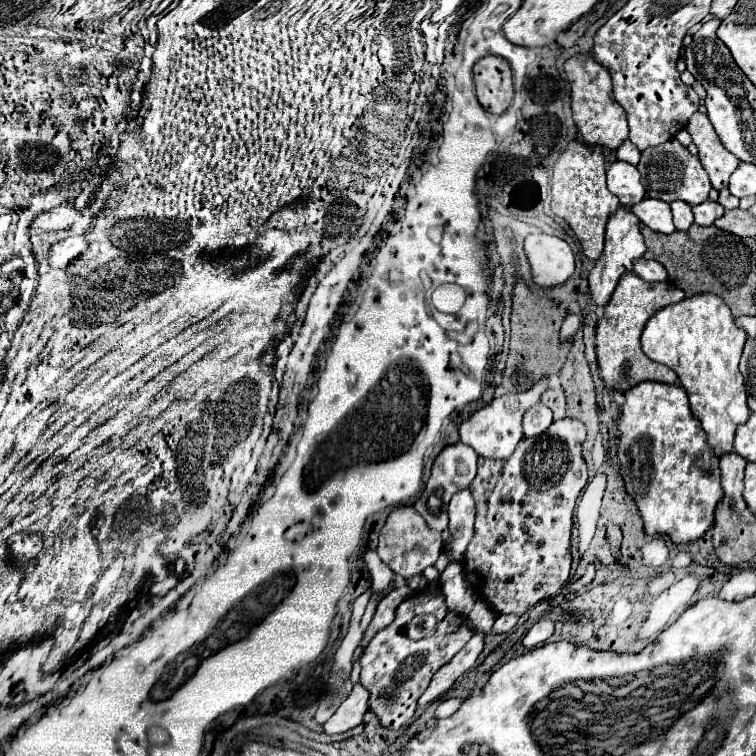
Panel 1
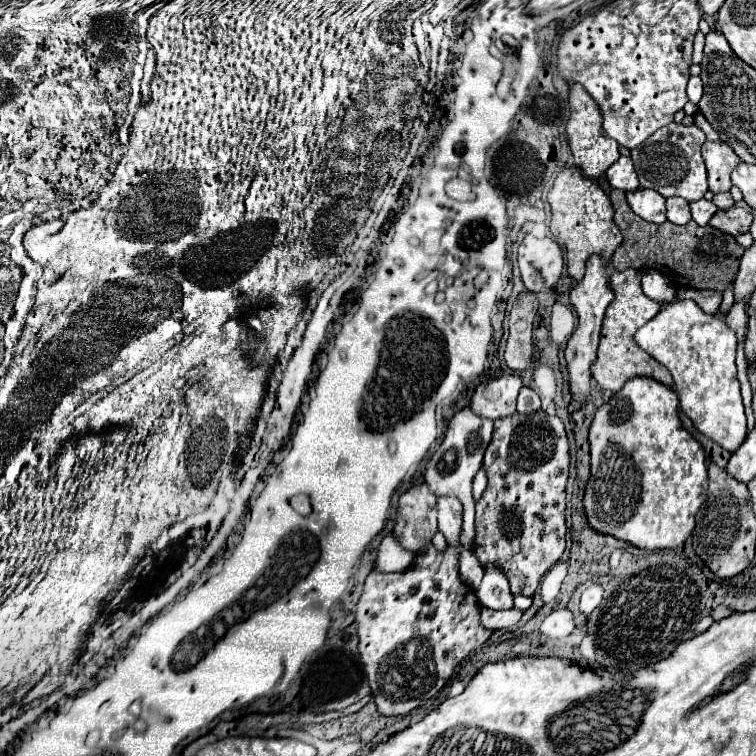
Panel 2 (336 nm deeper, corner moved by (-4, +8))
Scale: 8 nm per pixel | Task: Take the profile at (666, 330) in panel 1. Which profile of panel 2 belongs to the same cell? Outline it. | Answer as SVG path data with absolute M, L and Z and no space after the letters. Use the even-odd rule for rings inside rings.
M674 301L640 327L634 341L672 373L680 407L696 431L734 453L746 439L746 415L734 363L736 333L724 323L724 317L706 315L694 301Z

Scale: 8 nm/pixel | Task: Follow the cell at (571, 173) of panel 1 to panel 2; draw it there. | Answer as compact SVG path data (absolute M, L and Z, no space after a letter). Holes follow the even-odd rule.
M578 167L560 171L552 191L548 193L548 203L552 209L550 231L566 247L568 275L574 281L580 281L584 277L584 267L590 255L598 255L602 261L610 263L612 253L622 243L622 234L612 221L612 205L608 195L592 179L586 179Z

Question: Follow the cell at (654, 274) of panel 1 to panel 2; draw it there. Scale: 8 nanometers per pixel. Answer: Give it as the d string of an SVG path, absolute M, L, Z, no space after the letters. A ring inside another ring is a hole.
M656 269L642 273L642 291L658 303L672 303L676 299L674 285L664 275L656 273Z

